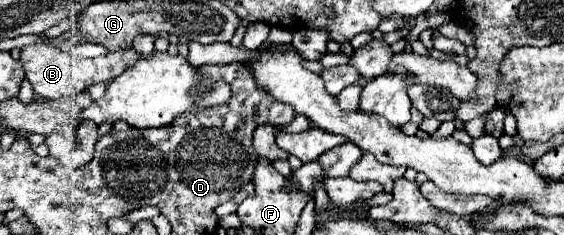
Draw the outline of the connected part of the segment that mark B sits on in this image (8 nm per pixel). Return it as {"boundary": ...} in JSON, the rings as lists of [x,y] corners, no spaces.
{"boundary":[[[27,45],[21,49],[21,65],[25,69],[25,75],[29,83],[33,85],[33,91],[37,97],[43,99],[57,99],[65,95],[77,95],[85,91],[87,87],[101,83],[105,79],[117,77],[125,71],[123,61],[91,61],[91,59],[71,59],[69,53],[65,53],[59,47],[51,45]]]}

